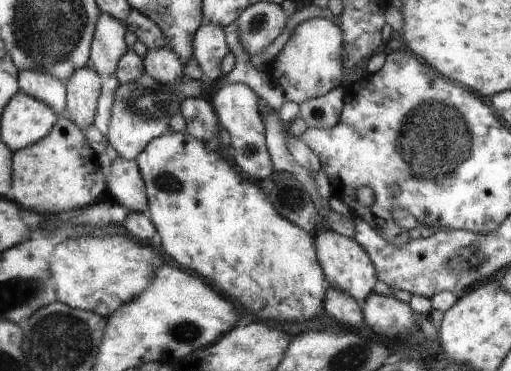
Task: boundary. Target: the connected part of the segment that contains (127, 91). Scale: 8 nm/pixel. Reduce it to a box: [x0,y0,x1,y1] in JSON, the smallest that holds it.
[106,73,185,159]

